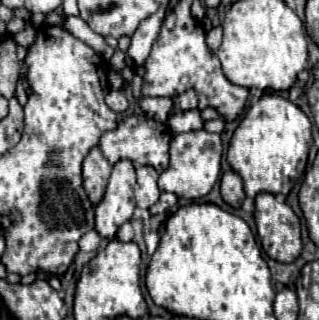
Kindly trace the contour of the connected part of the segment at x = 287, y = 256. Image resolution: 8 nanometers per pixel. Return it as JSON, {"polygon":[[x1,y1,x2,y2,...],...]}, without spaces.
{"polygon":[[260,193,256,197,254,219,268,257,280,263,292,263,302,253,300,219,288,203,278,201,272,193]]}

